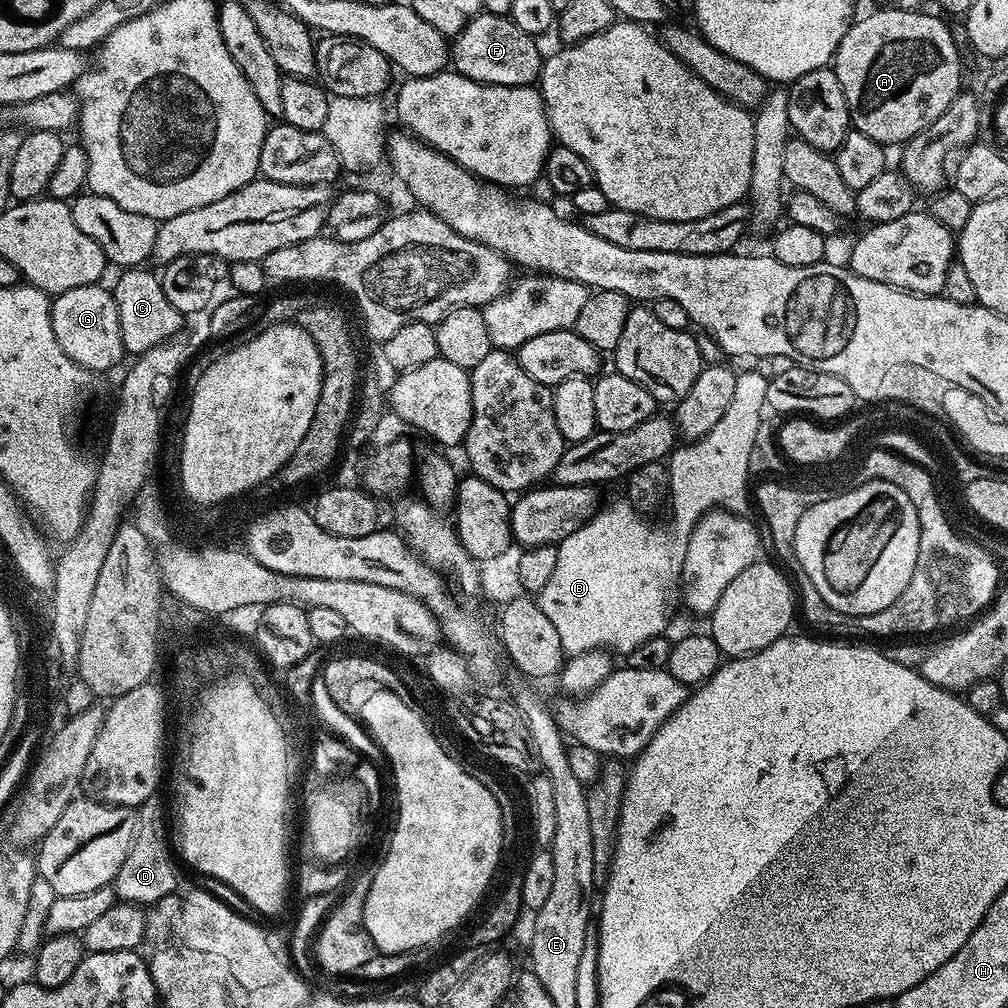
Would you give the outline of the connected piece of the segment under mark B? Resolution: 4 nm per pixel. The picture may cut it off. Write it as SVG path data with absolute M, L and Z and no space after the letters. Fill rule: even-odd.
M749 370L749 372L744 373L741 371L736 377L734 398L730 398L730 406L726 406L726 414L722 418L722 422L718 422L718 426L714 426L714 430L710 430L710 434L706 434L702 439L685 443L683 445L685 448L683 446L677 447L671 453L666 467L669 474L667 495L670 497L670 500L672 496L672 513L669 514L668 521L665 524L647 524L639 516L641 513L638 511L637 505L627 498L621 498L621 500L610 501L605 508L603 505L595 516L591 516L581 528L574 530L574 534L567 536L558 545L558 563L554 566L554 575L551 576L550 582L546 582L546 586L542 586L542 590L538 593L538 603L542 614L546 614L546 618L550 618L550 623L554 625L554 630L558 630L558 638L562 638L562 646L568 656L581 656L583 652L595 652L597 650L607 650L612 654L617 654L616 652L627 654L633 652L638 646L642 646L642 642L661 635L665 631L664 627L668 624L668 603L671 602L672 596L674 600L674 589L677 587L680 579L682 562L686 558L686 546L690 542L690 534L694 530L696 523L704 517L705 512L727 510L739 513L741 510L744 510L740 508L750 504L750 498L746 494L746 474L751 466L750 450L754 447L761 407L763 403L768 402L769 387L770 381L755 370Z

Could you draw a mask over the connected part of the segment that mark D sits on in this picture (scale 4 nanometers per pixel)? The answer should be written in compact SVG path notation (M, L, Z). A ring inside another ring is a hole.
M159 795L151 796L137 809L137 824L134 842L126 854L126 862L122 862L122 870L118 870L114 881L117 897L125 904L139 904L141 906L155 906L162 898L177 891L176 868L172 865L172 856L168 853L166 840L166 814L164 804Z

